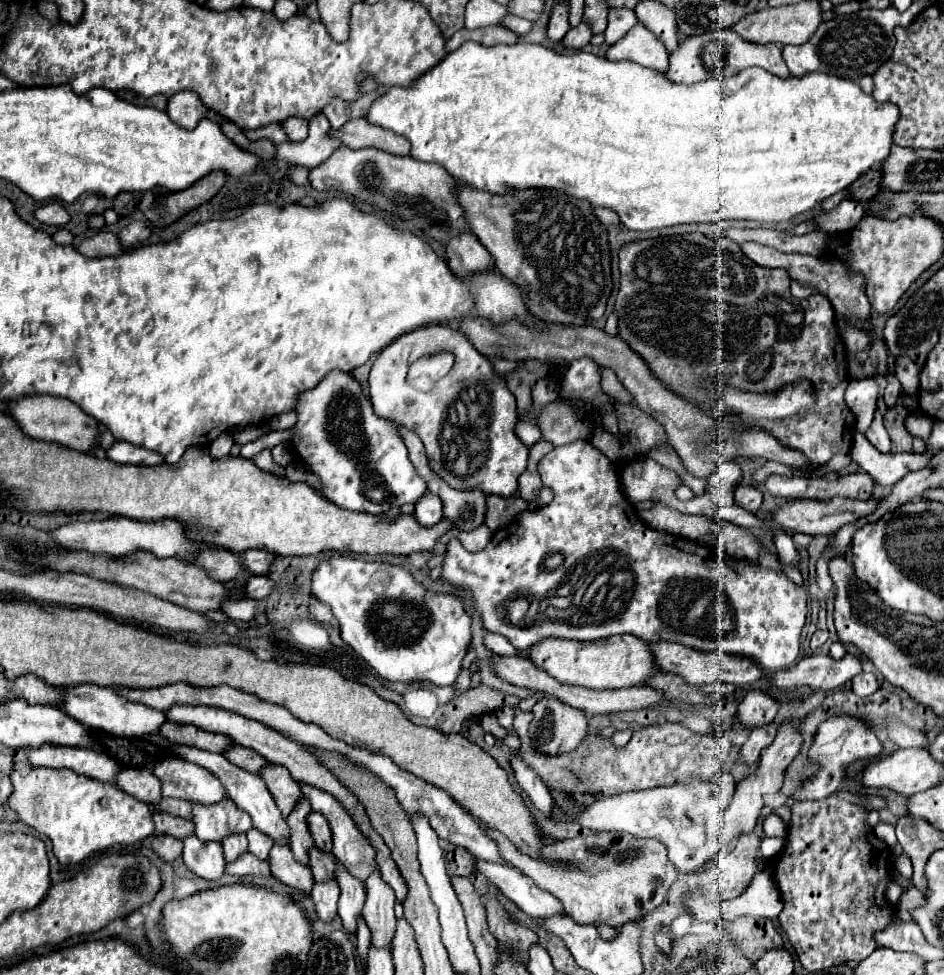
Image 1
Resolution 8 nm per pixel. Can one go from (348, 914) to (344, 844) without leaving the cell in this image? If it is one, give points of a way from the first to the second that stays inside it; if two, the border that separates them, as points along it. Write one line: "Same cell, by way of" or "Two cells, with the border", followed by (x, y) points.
Two cells, with the border (338, 863), (346, 867), (354, 877), (363, 882)

